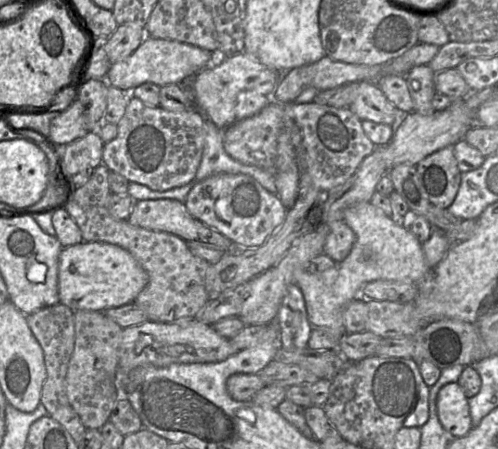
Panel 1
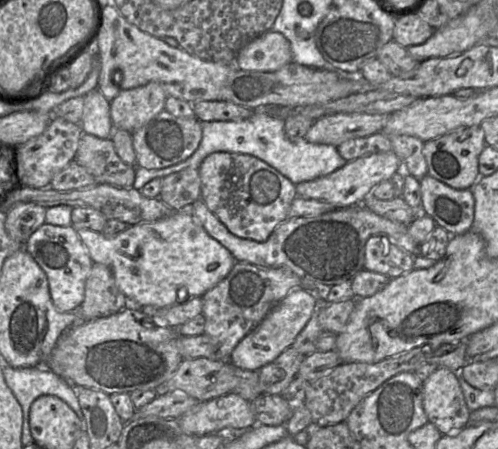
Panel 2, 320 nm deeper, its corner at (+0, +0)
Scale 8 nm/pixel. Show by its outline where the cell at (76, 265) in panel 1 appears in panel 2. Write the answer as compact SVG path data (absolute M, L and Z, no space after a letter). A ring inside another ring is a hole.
M191 206L174 211L169 217L153 222L128 225L113 237L90 229L77 229L78 236L88 250L93 263L107 265L118 289L127 297L129 304L143 309L160 309L184 303L195 296L202 297L231 271L236 261L232 254L212 238L191 214Z

